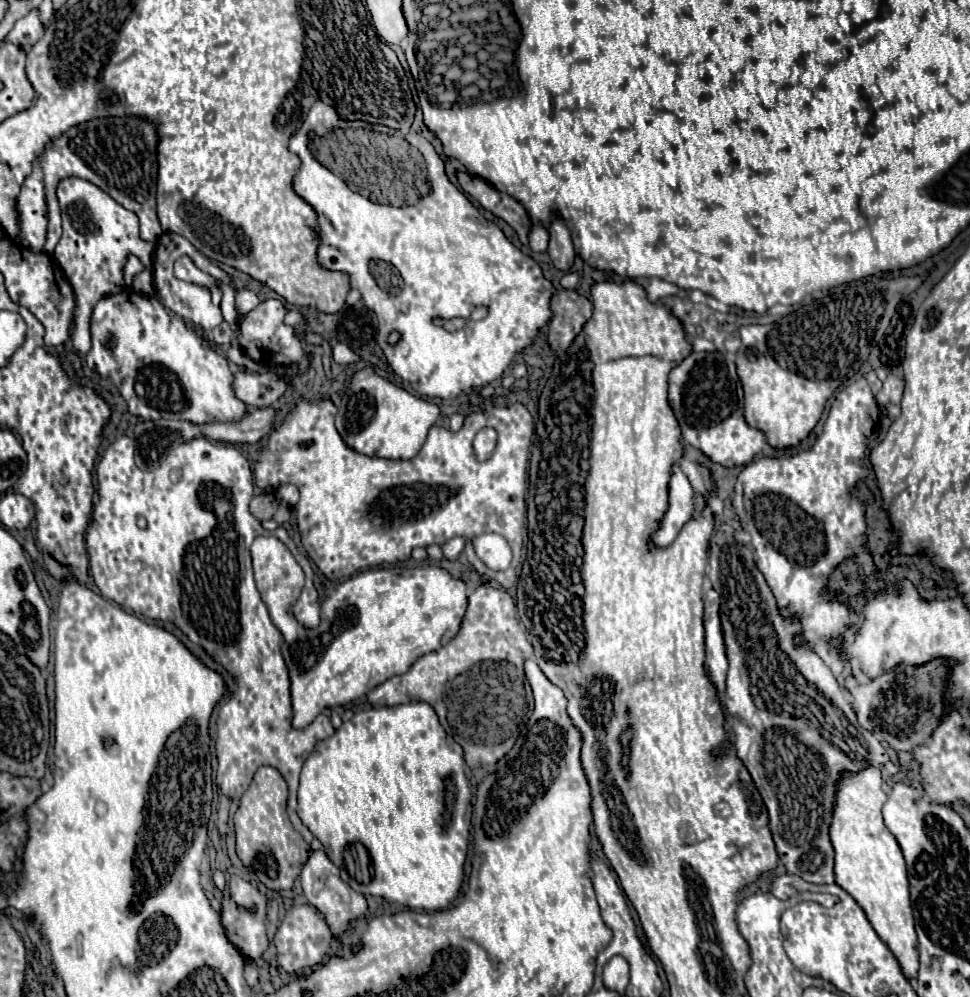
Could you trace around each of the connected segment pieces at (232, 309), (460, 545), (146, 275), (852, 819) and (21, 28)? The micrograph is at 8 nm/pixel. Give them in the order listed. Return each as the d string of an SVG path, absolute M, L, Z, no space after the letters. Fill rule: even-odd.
M218 281L218 284L222 286L222 301L220 308L225 321L229 323L233 331L237 329L237 316L238 312L235 306L235 290L233 290L229 285Z
M452 538L452 540L448 540L448 542L442 546L442 550L444 550L444 556L446 556L448 560L456 560L456 558L460 556L460 552L464 550L464 546L466 546L466 540L464 540L464 538Z
M145 268L140 274L136 275L132 288L133 290L136 290L136 292L140 292L140 294L154 296L156 290L154 290L152 271Z
M878 766L840 774L830 824L830 840L836 852L834 874L836 884L862 906L878 936L894 952L906 978L914 978L918 972L918 952L908 894L906 862L896 836L892 836L892 832L884 824L884 802L886 794L882 790L882 772Z
M32 10L28 16L24 16L16 22L16 26L12 28L8 38L12 44L28 50L42 38L42 34L44 34L44 26L40 22L40 14L38 14L38 10Z

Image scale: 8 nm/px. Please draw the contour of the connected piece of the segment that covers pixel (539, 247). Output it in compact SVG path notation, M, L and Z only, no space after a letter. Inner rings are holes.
M533 226L530 232L530 250L532 252L546 252L548 250L548 230L544 226Z

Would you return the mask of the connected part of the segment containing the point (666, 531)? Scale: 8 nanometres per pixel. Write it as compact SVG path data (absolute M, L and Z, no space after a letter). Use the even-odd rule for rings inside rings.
M678 464L672 468L672 478L670 478L670 498L668 498L668 510L664 518L660 520L658 528L650 536L650 546L652 548L666 548L670 546L676 536L680 534L682 526L692 520L694 516L694 490L692 484L688 482L686 474Z

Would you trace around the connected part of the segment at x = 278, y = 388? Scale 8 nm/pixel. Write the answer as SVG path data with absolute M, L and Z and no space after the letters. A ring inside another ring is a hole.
M240 370L234 374L232 390L238 400L252 408L268 408L284 396L284 392L288 390L288 382L272 372L258 374Z

